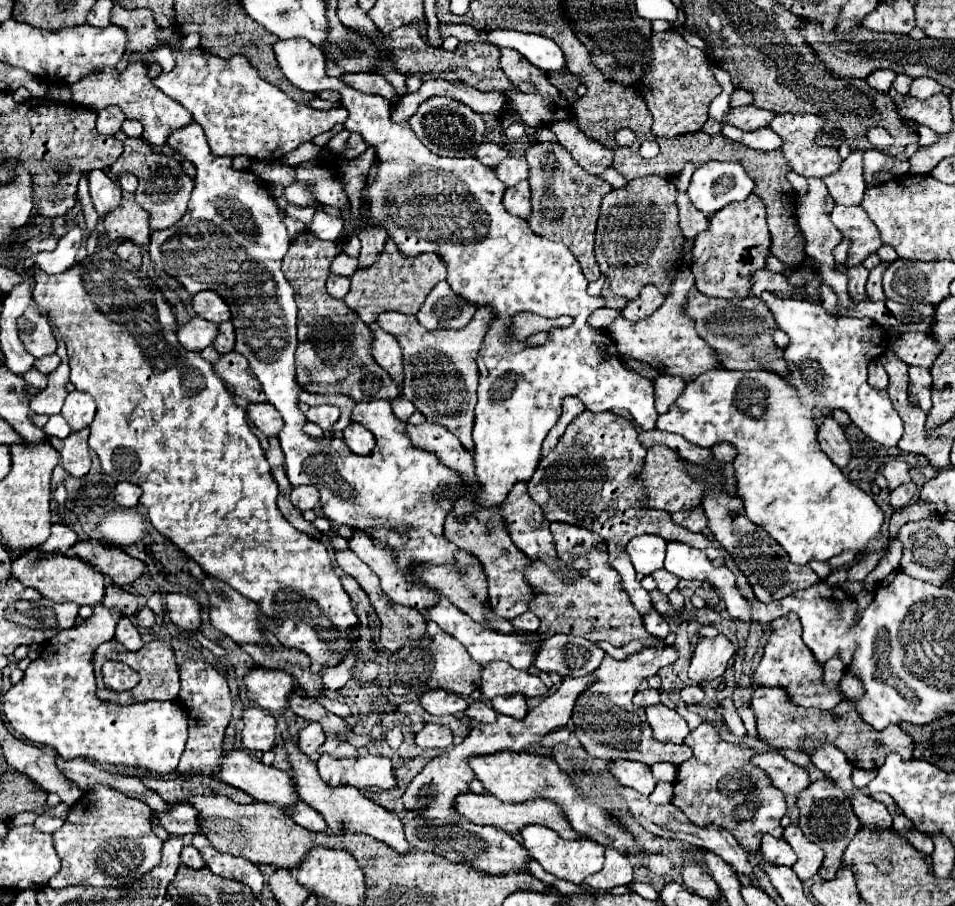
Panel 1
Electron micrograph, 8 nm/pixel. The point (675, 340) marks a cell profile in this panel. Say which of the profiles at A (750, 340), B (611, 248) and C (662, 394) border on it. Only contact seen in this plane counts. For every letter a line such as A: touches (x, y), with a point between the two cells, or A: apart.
A: touches (698, 331)
B: touches (672, 281)
C: touches (674, 375)

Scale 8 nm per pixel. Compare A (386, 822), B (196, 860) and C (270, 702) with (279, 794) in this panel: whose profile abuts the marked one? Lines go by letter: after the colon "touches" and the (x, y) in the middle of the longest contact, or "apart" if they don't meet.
A: touches (295, 789)
B: apart
C: apart

